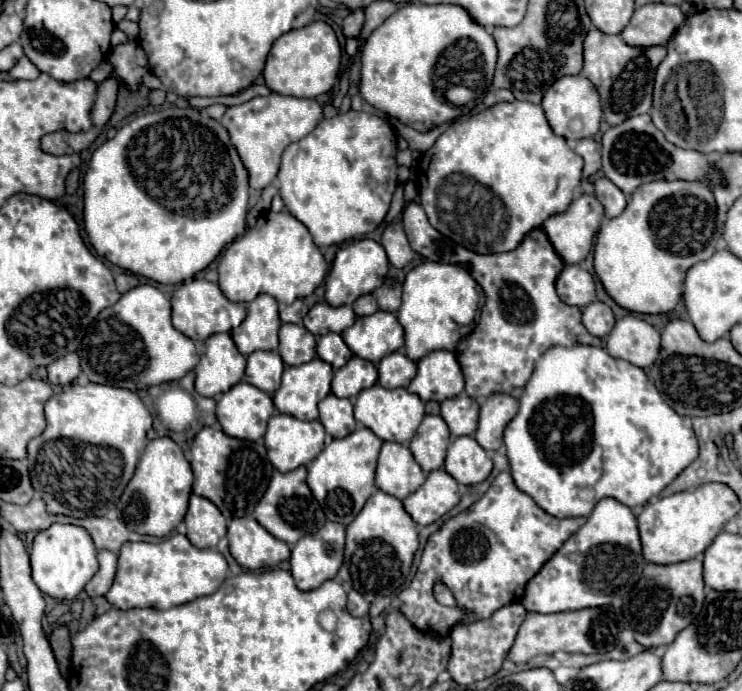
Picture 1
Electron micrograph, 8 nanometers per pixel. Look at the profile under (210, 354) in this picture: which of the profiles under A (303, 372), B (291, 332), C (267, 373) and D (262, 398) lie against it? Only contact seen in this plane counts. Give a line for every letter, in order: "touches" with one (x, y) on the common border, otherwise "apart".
A: apart
B: apart
C: touches (245, 368)
D: touches (229, 389)

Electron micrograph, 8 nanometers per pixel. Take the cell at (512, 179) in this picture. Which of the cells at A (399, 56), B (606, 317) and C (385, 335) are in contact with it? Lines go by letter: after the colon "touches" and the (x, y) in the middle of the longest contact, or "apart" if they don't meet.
A: touches (457, 118)
B: apart
C: apart

